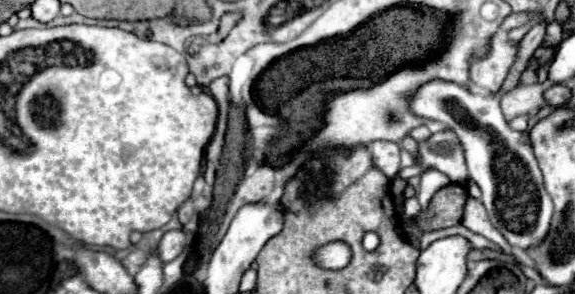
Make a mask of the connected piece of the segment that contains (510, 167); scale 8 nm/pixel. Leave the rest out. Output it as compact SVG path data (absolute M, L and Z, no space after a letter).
M539 22L525 34L519 46L517 62L513 64L503 88L497 94L481 96L455 82L429 80L421 84L409 98L409 110L415 116L435 120L457 134L457 140L461 142L465 154L465 164L469 168L469 178L475 180L481 188L481 202L487 208L493 226L509 240L511 246L519 250L535 246L545 238L553 216L553 202L543 186L543 174L533 154L529 134L513 130L509 126L501 112L501 98L505 92L517 86L521 72L527 68L529 56L543 42L545 30L547 24Z

